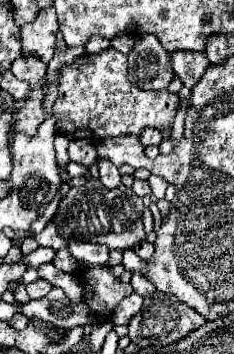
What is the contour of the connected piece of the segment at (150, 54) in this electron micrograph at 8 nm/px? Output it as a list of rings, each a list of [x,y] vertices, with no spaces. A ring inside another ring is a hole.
[[[139,35],[129,53],[129,81],[145,91],[167,89],[175,71],[169,53],[153,35]]]

